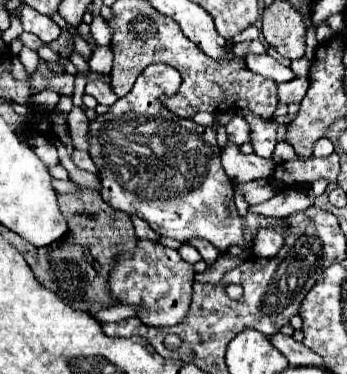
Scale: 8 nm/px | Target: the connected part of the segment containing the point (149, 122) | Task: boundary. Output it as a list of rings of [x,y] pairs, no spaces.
[[[150,64],[148,68],[150,68],[150,70],[144,70],[144,72],[152,72],[152,78],[150,78],[150,76],[148,76],[148,78],[146,78],[146,76],[140,78],[142,82],[140,82],[140,106],[138,106],[138,110],[136,110],[136,102],[132,102],[132,98],[130,98],[132,94],[128,94],[128,96],[124,98],[124,102],[128,102],[128,106],[122,108],[122,104],[120,104],[122,100],[118,100],[118,102],[112,106],[114,122],[90,122],[90,150],[88,150],[88,152],[90,152],[92,160],[94,160],[94,164],[100,168],[98,176],[100,176],[100,180],[102,180],[102,198],[104,198],[114,210],[126,212],[128,216],[140,216],[140,218],[144,218],[144,220],[150,224],[150,228],[152,228],[158,236],[174,238],[174,240],[178,240],[178,242],[190,242],[190,240],[194,240],[194,238],[202,238],[202,240],[212,242],[212,244],[218,248],[220,254],[224,254],[232,244],[238,244],[240,248],[244,248],[244,246],[246,246],[246,236],[244,236],[246,232],[250,232],[252,240],[256,238],[256,232],[258,232],[260,228],[272,228],[272,230],[284,234],[284,232],[290,228],[288,218],[262,216],[262,214],[254,214],[254,212],[248,212],[246,216],[240,216],[240,214],[238,214],[236,204],[234,204],[234,184],[232,184],[232,180],[228,178],[228,174],[224,172],[224,168],[222,168],[222,164],[220,164],[220,146],[216,144],[216,130],[214,130],[214,128],[198,126],[196,122],[184,120],[184,118],[172,114],[170,110],[166,110],[166,108],[162,106],[162,102],[160,102],[160,96],[164,96],[164,94],[174,94],[174,92],[178,90],[178,86],[180,86],[180,82],[182,82],[182,80],[180,80],[180,74],[178,74],[174,68],[166,66],[166,64]]]

